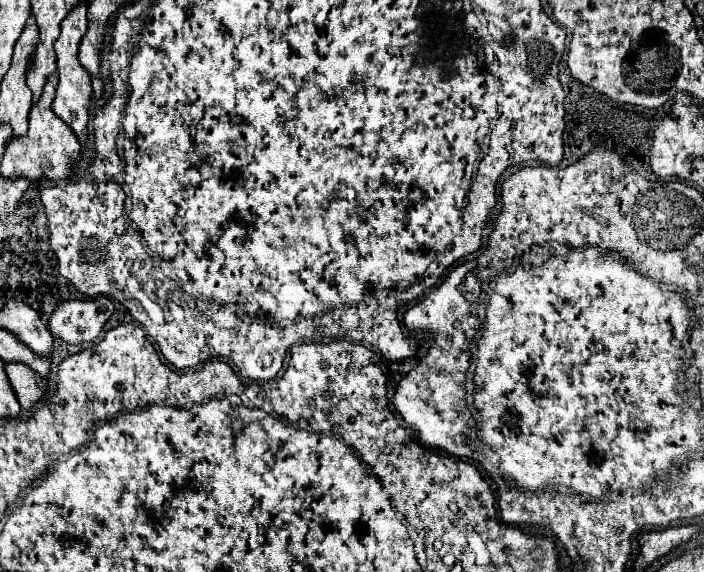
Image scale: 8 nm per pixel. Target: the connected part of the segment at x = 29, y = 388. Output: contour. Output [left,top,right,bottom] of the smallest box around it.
[5,361,45,411]

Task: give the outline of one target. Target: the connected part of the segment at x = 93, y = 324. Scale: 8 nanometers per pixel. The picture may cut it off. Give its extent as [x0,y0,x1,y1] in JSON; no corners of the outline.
[49,297,113,343]

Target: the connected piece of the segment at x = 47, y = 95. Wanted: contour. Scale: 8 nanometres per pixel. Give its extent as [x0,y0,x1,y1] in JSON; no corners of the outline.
[1,73,81,181]

